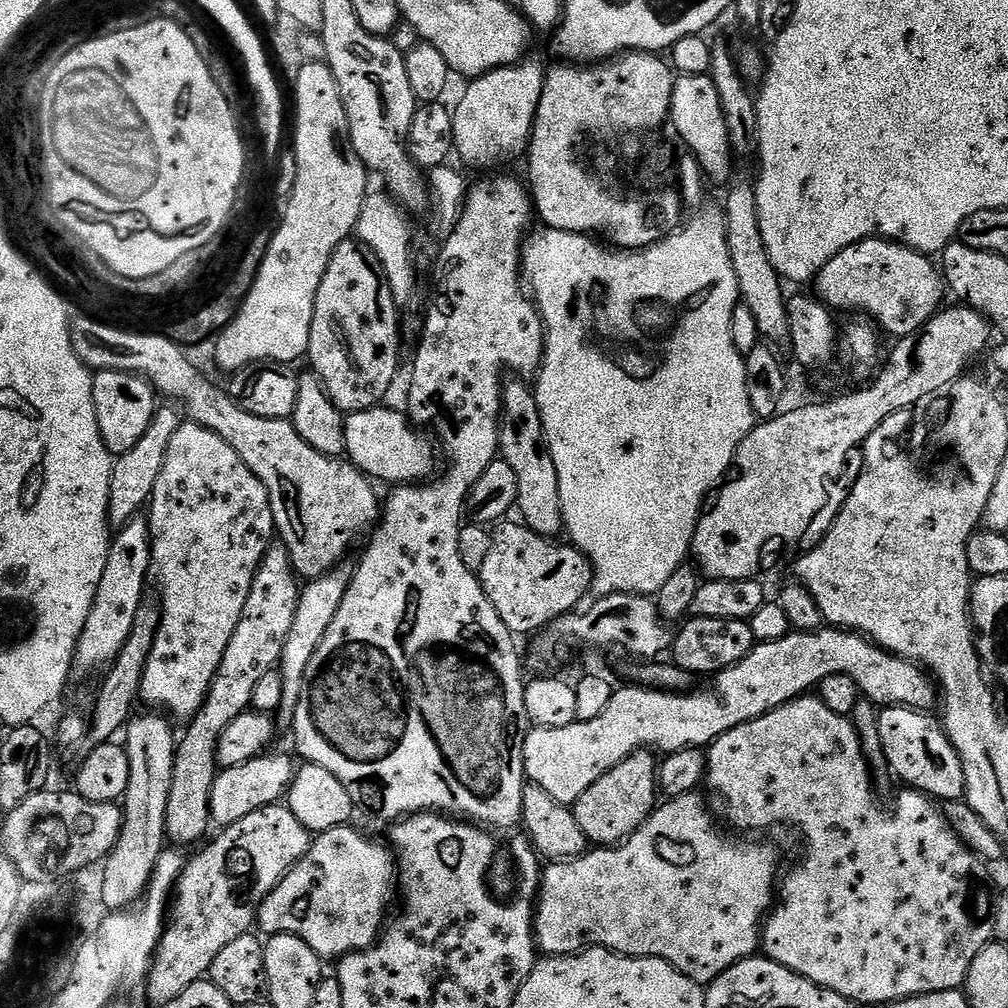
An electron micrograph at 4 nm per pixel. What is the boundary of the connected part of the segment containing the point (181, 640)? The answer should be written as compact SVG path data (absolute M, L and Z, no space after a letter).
M191 422L181 423L178 434L170 438L170 450L166 450L166 466L162 466L162 474L158 474L158 486L154 486L154 494L146 509L150 534L152 535L152 571L151 575L156 576L156 584L160 587L160 596L158 603L160 605L160 629L154 638L154 650L150 652L150 658L144 667L144 677L140 687L140 700L148 703L152 710L159 710L169 717L187 721L196 715L204 705L204 700L208 697L208 688L214 682L218 674L218 668L222 662L222 656L226 654L226 646L230 646L230 638L234 638L234 630L242 618L242 610L246 610L246 602L250 598L250 590L254 586L256 571L259 570L264 555L274 543L274 533L276 532L276 523L274 514L270 510L270 494L266 486L238 458L238 454L218 434L214 434L209 428L203 428L201 424Z

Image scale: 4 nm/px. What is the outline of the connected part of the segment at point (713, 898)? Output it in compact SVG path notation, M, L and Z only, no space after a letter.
M694 791L685 796L665 799L659 806L653 808L646 822L642 822L642 826L633 836L629 836L627 840L615 846L596 846L574 860L558 860L549 863L542 872L540 895L536 901L534 917L539 951L548 956L571 956L585 946L592 945L597 948L609 948L611 952L621 952L624 956L662 958L671 962L679 972L686 974L701 986L711 984L740 960L757 955L762 944L762 925L774 904L774 885L777 883L776 848L772 844L755 844L752 841L755 839L752 838L735 840L734 837L720 832L719 826L712 821L712 816L708 813L708 808L700 795L699 791Z

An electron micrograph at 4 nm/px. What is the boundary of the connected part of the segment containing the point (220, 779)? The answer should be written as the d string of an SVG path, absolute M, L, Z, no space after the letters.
M261 754L250 762L242 762L242 766L220 768L212 787L212 823L216 826L227 826L246 818L246 814L254 814L254 810L262 810L271 804L279 804L288 795L292 786L294 767L288 756L272 756Z

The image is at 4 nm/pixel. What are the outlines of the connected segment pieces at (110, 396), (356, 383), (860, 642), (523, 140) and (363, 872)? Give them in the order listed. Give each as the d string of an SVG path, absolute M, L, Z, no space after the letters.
M97 371L92 378L92 389L102 442L106 442L113 457L134 450L134 446L138 446L142 434L150 430L152 420L156 417L158 396L152 385L144 377L135 376L132 372Z
M359 238L343 240L334 250L334 254L330 258L330 266L326 266L326 274L322 278L322 286L318 286L318 294L314 302L314 318L310 326L310 342L308 343L308 351L306 353L306 360L312 363L311 371L324 383L324 389L328 392L328 397L340 407L341 412L347 414L377 407L383 401L380 399L391 390L392 383L396 380L396 367L400 364L400 316L396 311L398 311L398 305L394 294L390 290L390 282L386 282L386 274L382 270L382 262L378 262L378 254L374 254L374 250L370 250L370 246L363 244Z
M825 626L819 632L792 630L774 642L757 643L752 652L742 658L742 662L725 672L715 673L711 681L712 688L704 688L701 692L657 692L655 688L639 686L617 687L610 698L610 706L606 706L606 710L602 710L598 718L577 720L576 723L561 728L533 727L524 737L524 774L531 783L542 786L542 790L546 790L550 798L572 806L578 798L582 798L582 794L586 794L586 790L590 790L590 786L594 786L594 782L598 782L598 778L602 778L602 774L614 770L618 762L630 758L641 749L655 750L660 754L681 752L687 748L707 749L713 740L726 734L726 730L734 730L734 726L742 726L798 699L799 696L811 693L823 680L830 678L830 674L846 674L854 678L863 699L877 706L932 710L938 704L938 688L929 673L918 664L893 656L885 648L873 644L867 636L831 626Z
M531 49L518 64L475 77L452 110L454 150L470 166L488 168L525 155L546 75L543 54Z
M352 826L319 833L307 854L262 902L259 931L265 937L289 932L305 940L322 958L339 958L371 948L382 935L384 915L398 880L393 853L384 848L378 841L355 832Z

